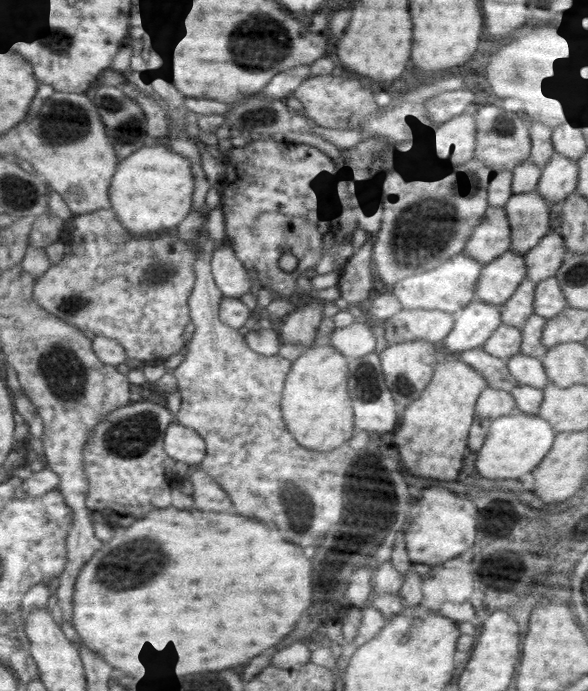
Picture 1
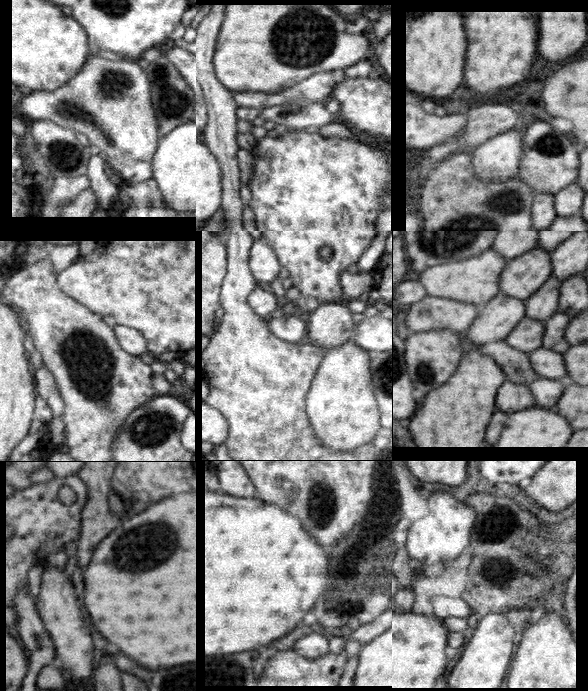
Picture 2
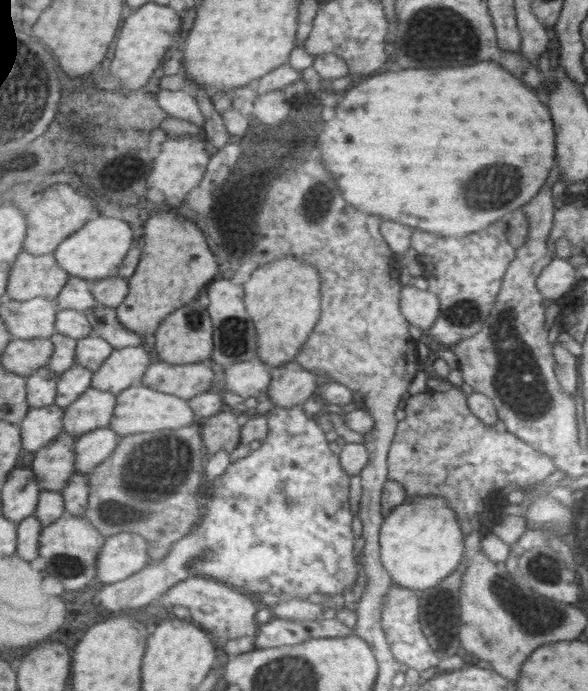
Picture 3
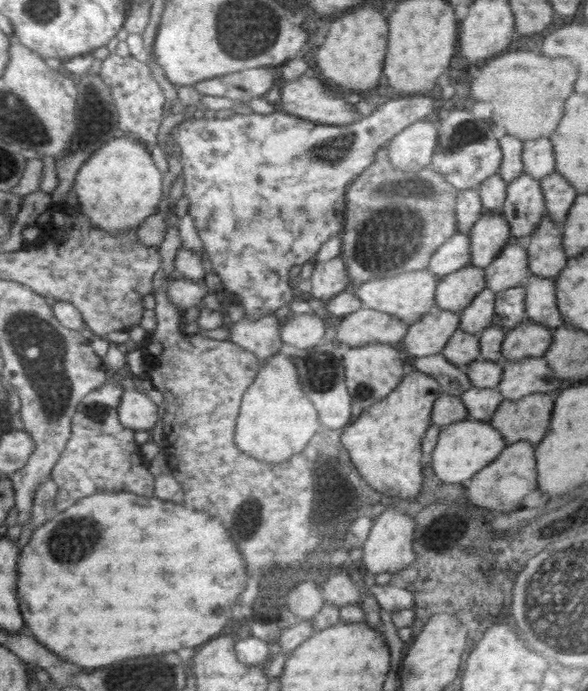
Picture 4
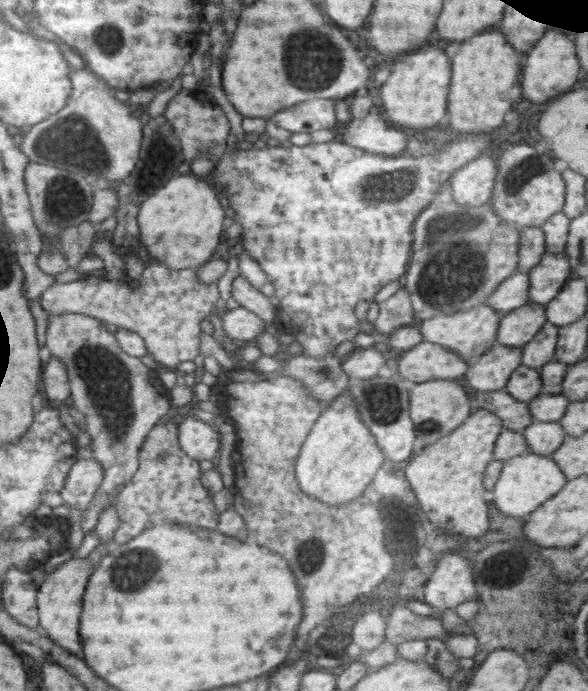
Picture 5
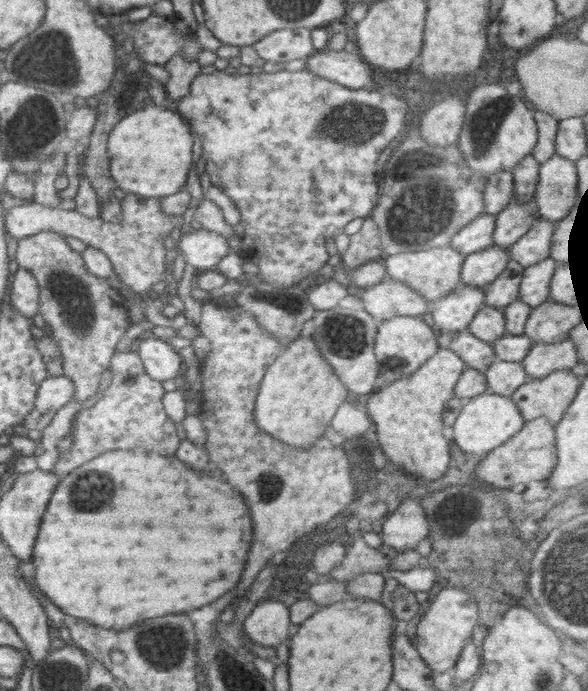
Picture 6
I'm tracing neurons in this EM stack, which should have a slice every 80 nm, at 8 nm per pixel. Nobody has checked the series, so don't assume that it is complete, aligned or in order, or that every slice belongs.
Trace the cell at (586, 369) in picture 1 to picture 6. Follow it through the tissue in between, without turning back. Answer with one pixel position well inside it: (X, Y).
(545, 360)

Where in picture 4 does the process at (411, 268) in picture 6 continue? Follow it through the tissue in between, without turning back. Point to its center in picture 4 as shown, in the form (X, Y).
(410, 296)

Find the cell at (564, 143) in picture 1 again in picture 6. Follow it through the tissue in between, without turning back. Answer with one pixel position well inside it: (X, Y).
(573, 139)

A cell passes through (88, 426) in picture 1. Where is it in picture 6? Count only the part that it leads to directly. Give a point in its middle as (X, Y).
(88, 319)

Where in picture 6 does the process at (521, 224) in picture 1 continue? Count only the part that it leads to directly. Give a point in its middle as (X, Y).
(517, 220)

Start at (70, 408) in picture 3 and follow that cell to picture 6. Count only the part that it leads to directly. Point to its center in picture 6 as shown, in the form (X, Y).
(483, 268)

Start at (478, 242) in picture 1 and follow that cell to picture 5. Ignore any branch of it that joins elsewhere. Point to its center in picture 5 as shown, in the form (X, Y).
(515, 293)

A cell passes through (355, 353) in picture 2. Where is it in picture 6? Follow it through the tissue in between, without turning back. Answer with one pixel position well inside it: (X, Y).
(300, 394)

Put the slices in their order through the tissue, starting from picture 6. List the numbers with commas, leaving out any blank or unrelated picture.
6, 5, 4, 3, 2, 1

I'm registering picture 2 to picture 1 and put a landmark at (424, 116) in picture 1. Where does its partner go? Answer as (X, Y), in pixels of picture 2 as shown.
(477, 127)

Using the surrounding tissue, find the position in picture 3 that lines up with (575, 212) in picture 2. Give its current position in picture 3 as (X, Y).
(42, 501)

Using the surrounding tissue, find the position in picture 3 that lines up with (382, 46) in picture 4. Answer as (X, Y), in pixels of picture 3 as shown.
(151, 656)

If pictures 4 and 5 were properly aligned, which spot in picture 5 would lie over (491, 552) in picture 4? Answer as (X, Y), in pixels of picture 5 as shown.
(555, 583)

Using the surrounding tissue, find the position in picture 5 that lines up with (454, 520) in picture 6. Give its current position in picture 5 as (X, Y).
(495, 585)

